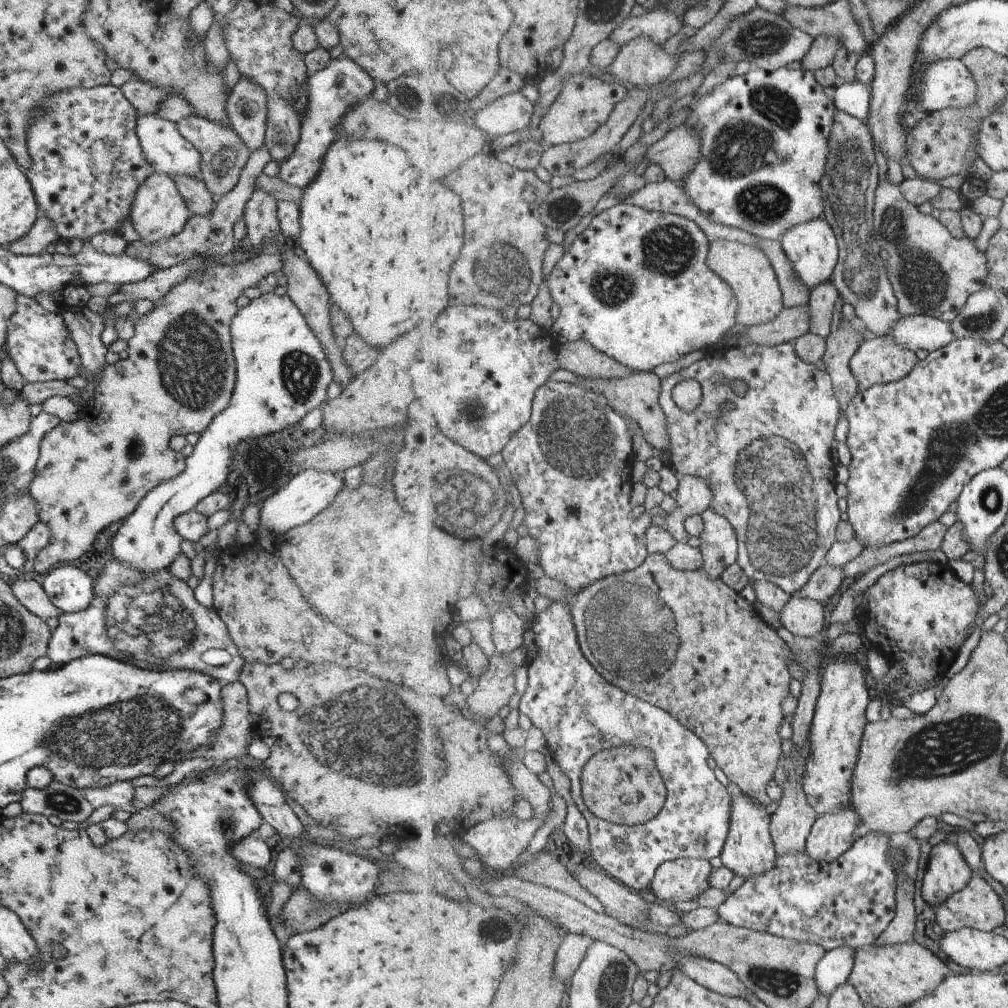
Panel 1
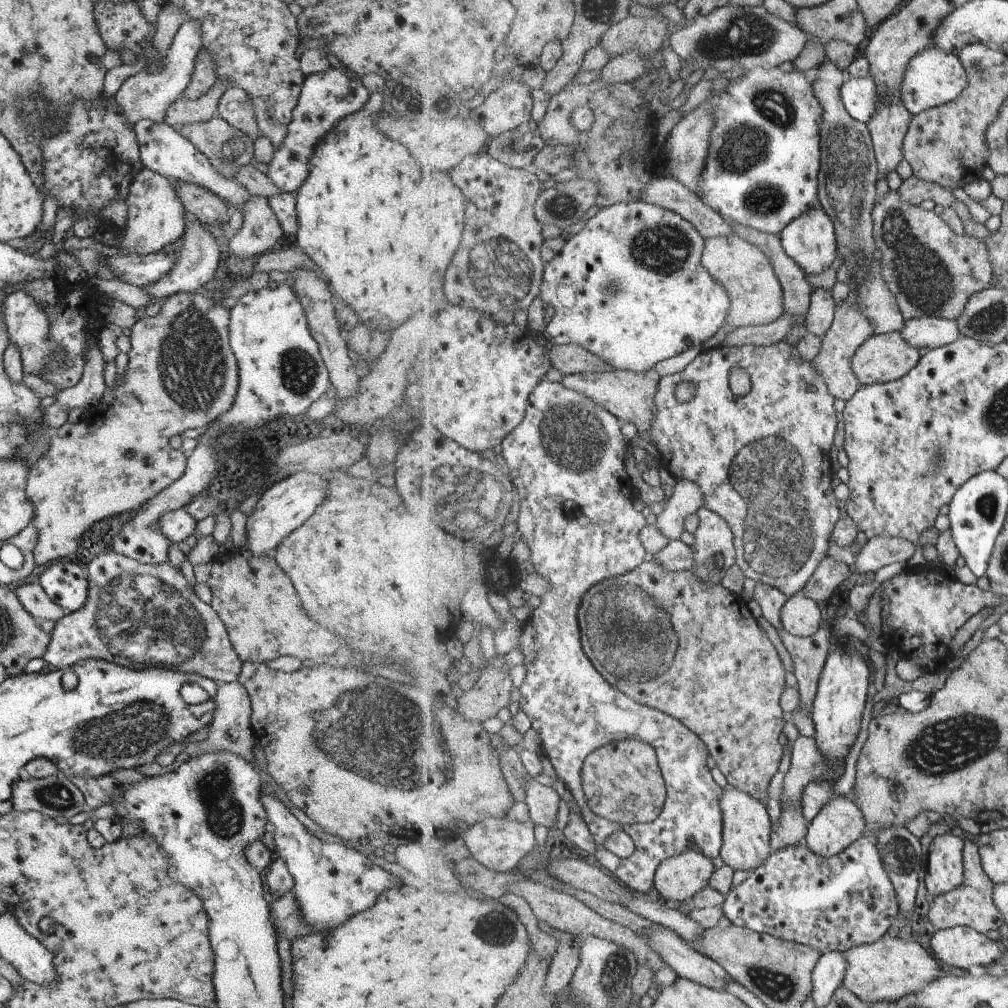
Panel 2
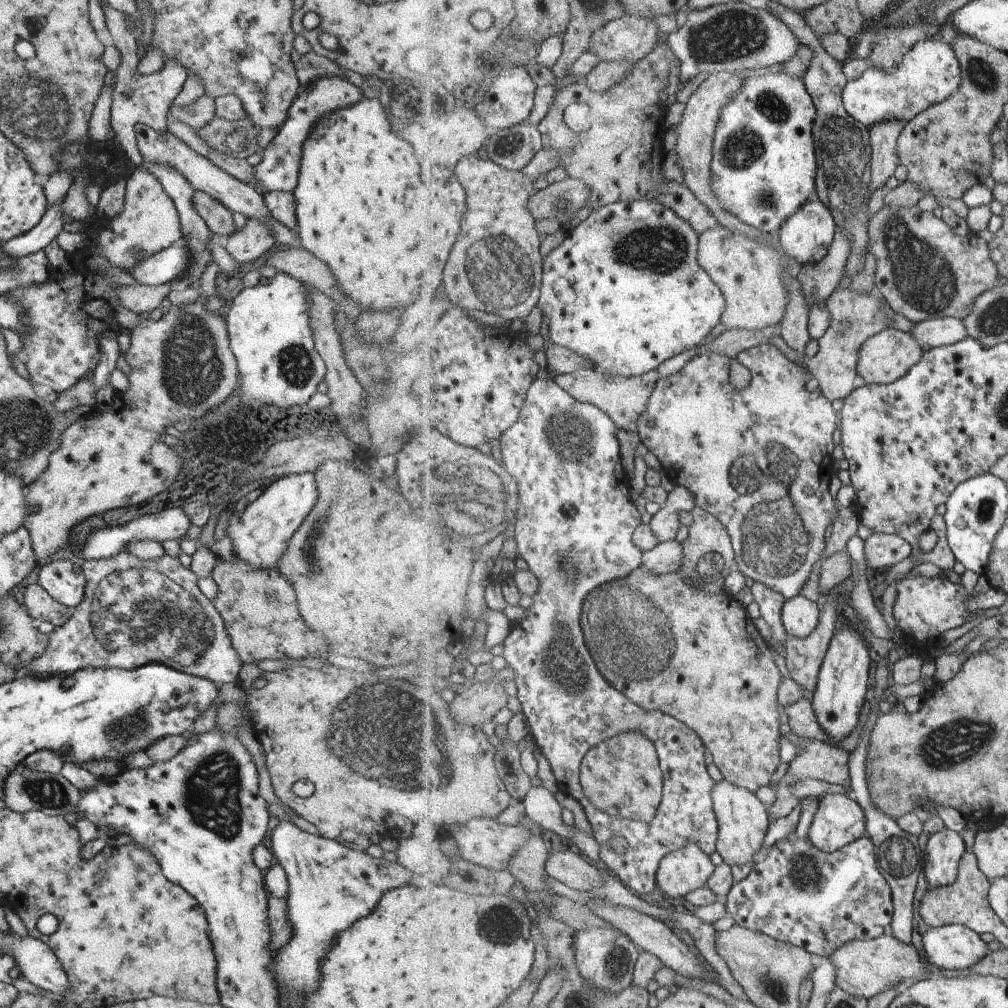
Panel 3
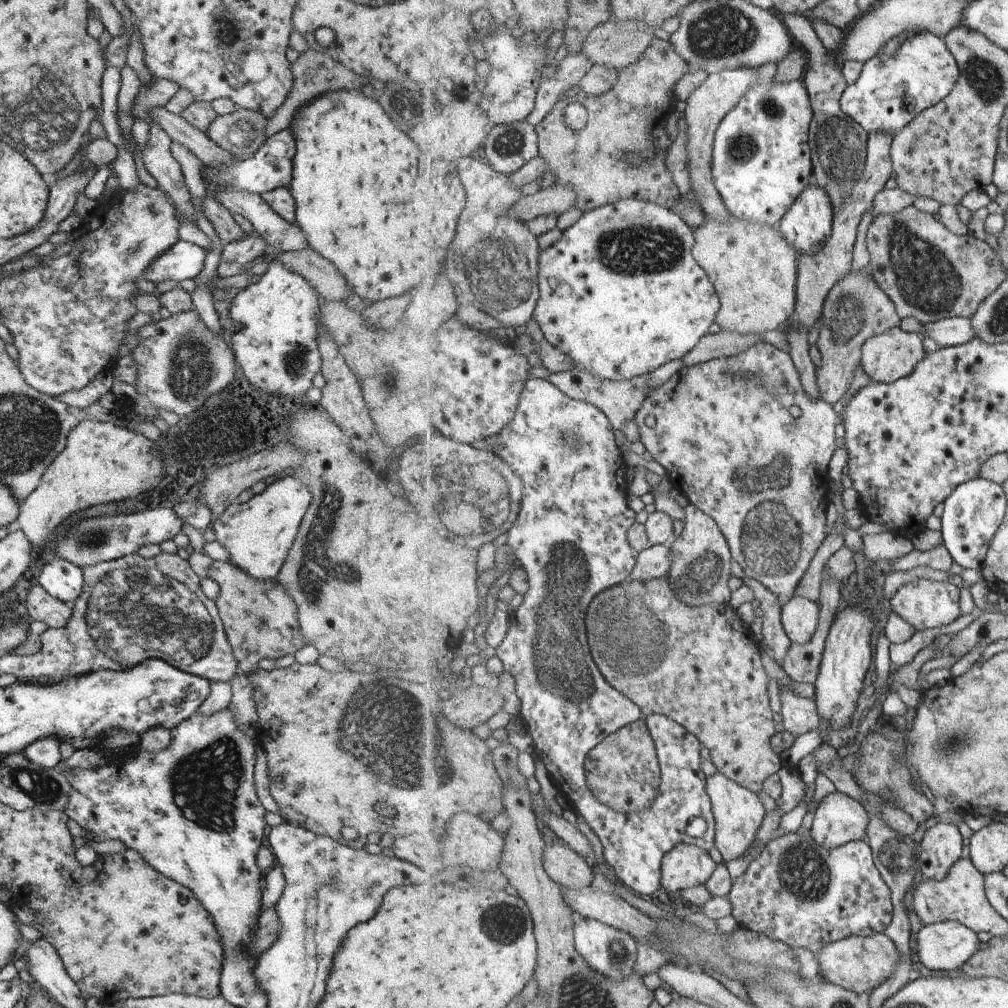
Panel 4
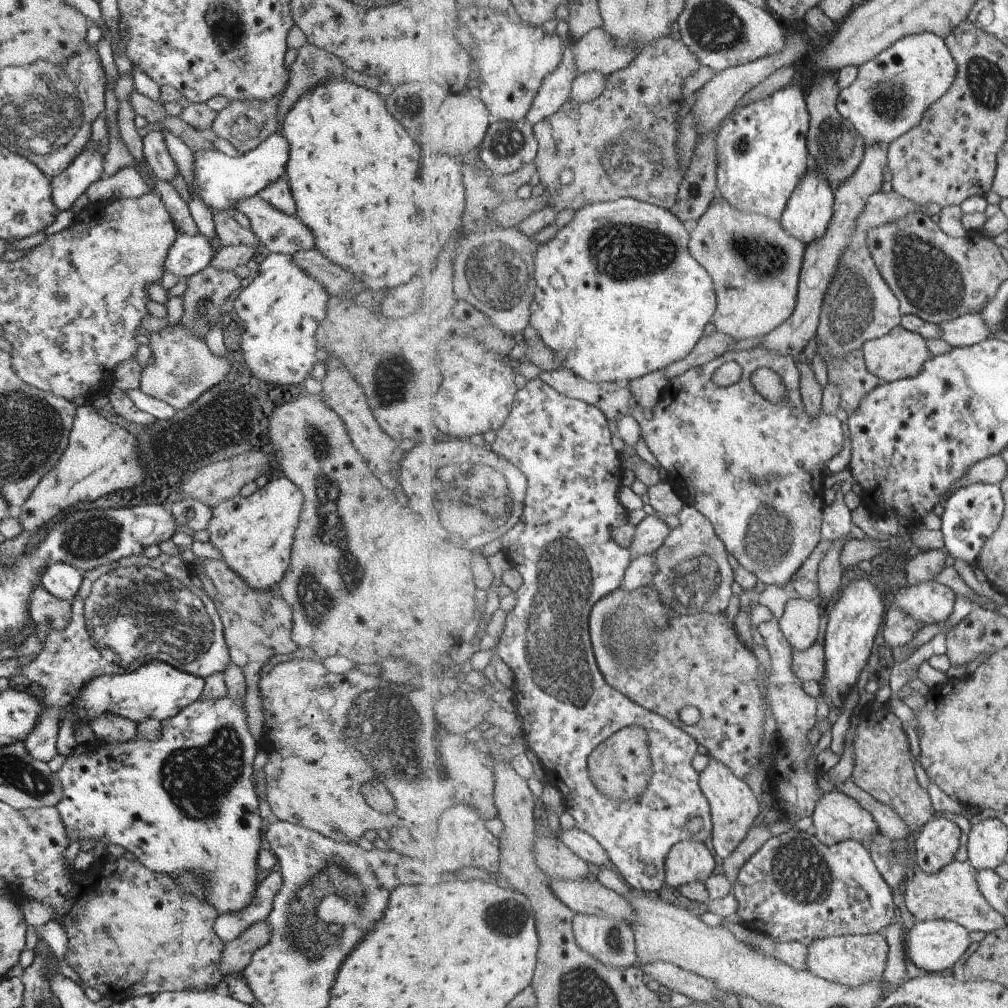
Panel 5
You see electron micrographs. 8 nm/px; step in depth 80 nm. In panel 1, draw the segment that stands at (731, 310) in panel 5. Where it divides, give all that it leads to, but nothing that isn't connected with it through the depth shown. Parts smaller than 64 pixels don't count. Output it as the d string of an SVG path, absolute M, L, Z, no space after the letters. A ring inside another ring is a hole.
M717 239L710 243L708 263L714 271L727 281L740 300L738 325L753 326L777 318L785 308L784 294L775 272L774 265L767 253L759 247L746 245L739 241Z

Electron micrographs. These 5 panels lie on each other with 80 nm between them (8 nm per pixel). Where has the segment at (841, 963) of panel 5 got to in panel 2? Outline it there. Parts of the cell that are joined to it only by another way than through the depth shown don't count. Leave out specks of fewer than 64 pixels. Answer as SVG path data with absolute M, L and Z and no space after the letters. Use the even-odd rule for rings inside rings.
M885 936L880 941L874 943L865 943L858 947L852 947L845 952L845 956L848 962L848 969L846 970L846 977L842 986L850 988L868 1005L877 1003L891 1003L892 1005L904 996L918 993L926 984L931 984L935 979L941 977L939 970L941 970L941 967L944 967L930 950L927 950L917 941L891 936Z

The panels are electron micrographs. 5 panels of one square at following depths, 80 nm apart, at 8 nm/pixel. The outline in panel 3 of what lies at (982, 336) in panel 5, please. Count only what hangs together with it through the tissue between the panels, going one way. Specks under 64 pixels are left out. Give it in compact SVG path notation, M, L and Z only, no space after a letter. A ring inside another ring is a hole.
M933 317L914 323L910 332L921 346L951 346L968 337L967 327L962 319L955 317Z

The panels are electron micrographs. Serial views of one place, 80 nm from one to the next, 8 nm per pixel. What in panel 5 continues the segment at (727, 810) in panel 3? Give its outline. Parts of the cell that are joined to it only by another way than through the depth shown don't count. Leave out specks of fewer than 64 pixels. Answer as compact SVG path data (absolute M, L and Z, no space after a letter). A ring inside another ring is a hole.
M711 758L711 764L700 773L700 784L705 796L710 801L712 810L712 823L714 824L714 832L713 836L711 836L713 838L712 844L717 857L720 861L724 861L739 848L739 845L745 840L745 836L749 834L749 831L759 824L759 818L761 818L765 811L762 811L759 798L755 796L755 792L749 788L745 781L735 776L735 773L730 768L727 768L725 763L718 760Z

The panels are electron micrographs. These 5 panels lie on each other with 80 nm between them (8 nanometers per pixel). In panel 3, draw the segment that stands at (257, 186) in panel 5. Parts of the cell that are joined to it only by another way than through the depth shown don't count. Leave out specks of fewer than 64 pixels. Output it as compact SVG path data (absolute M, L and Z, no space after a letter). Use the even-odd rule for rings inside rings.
M329 75L311 81L306 87L298 91L294 101L286 112L286 119L275 133L274 139L260 152L261 162L252 166L257 182L269 191L292 192L295 188L302 144L307 138L312 126L324 114L335 109L347 108L363 99L360 87L355 87L347 79Z

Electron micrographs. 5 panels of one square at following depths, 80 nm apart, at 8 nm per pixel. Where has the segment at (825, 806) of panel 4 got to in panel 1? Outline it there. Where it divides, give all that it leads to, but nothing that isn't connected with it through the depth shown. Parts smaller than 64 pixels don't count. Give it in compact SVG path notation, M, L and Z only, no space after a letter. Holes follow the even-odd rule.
M853 807L820 815L811 829L809 838L806 840L805 853L819 863L832 863L840 856L843 856L855 844L854 834L861 822L862 818Z

